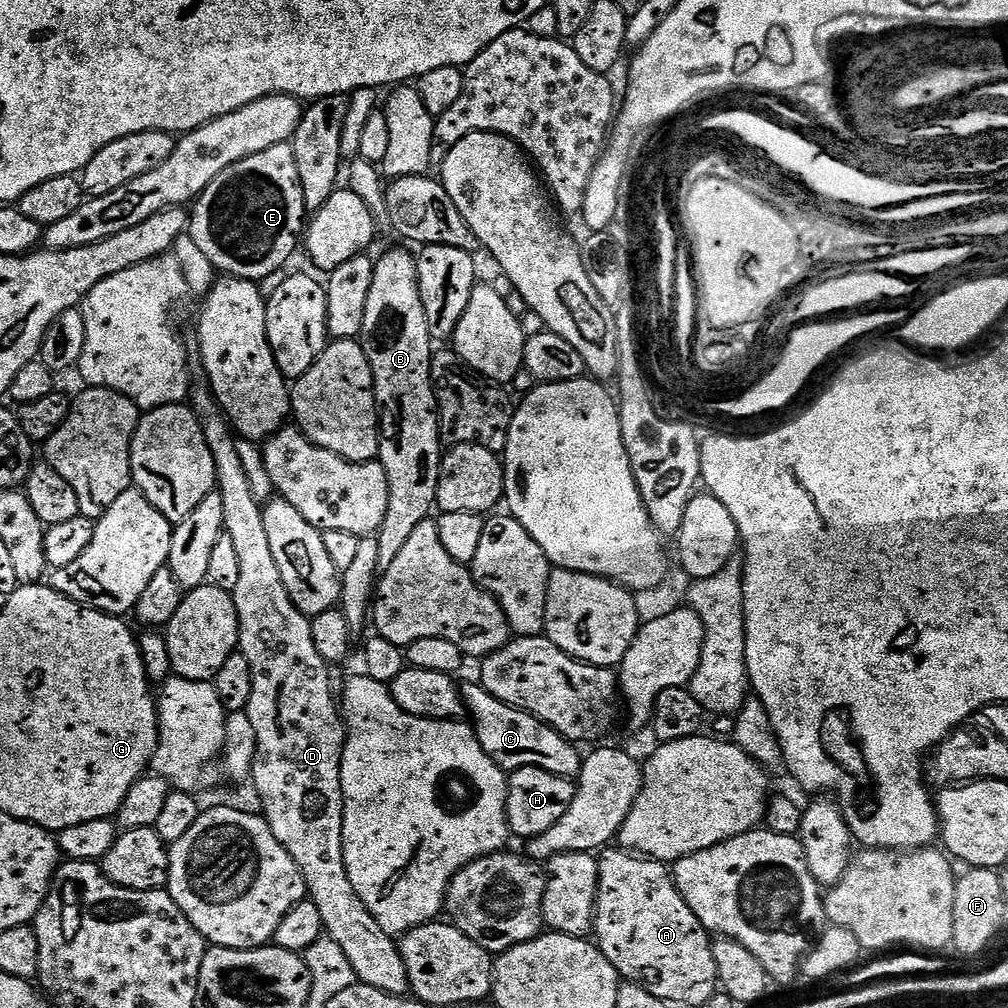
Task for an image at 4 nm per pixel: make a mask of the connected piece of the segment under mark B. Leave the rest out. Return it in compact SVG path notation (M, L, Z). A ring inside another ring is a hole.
M392 248L381 260L375 261L362 333L380 421L378 462L386 470L388 483L386 518L375 535L381 573L390 570L394 558L398 558L416 527L433 515L442 459L440 409L436 406L436 391L432 389L434 341L426 326L416 256L404 248Z

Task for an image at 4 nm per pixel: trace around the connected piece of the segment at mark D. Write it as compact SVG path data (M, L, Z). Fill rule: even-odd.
M207 387L193 391L190 407L195 412L206 434L206 446L214 456L216 467L216 488L222 494L222 507L225 508L224 531L234 542L238 553L238 566L241 569L238 586L232 591L232 601L238 610L240 623L240 642L238 650L250 662L252 693L246 715L254 726L256 735L256 758L252 763L250 784L260 795L262 815L268 821L270 830L294 858L305 878L307 899L318 906L322 914L326 936L342 948L347 961L354 966L354 974L359 983L374 986L374 990L386 990L391 996L408 996L408 975L406 962L402 962L400 945L370 914L366 902L358 898L350 882L350 874L344 865L342 846L342 826L344 825L344 795L342 794L342 758L346 743L346 720L338 707L338 696L332 693L332 680L328 677L329 665L324 663L322 654L314 646L312 621L304 616L290 598L282 573L274 563L274 553L270 550L270 538L266 535L266 522L261 501L254 498L246 470L242 470L242 460L236 449L238 440L228 417L220 411L215 396Z

